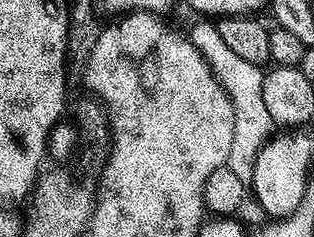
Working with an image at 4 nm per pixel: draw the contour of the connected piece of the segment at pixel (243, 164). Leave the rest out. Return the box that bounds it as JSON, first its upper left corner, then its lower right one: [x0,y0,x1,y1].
[190,19,274,183]

